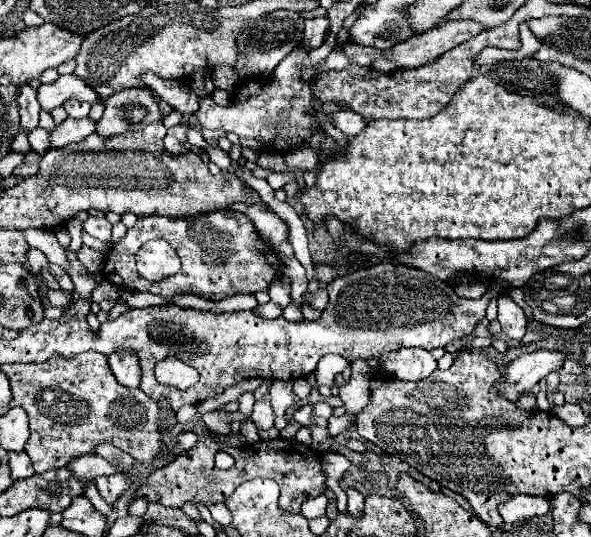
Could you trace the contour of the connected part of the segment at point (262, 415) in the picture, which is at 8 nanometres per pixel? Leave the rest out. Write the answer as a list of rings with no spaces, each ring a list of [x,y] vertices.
[[[264,380],[264,384],[254,392],[256,404],[254,404],[254,412],[252,412],[250,420],[252,420],[258,428],[262,428],[262,430],[272,428],[272,426],[274,426],[274,418],[276,418],[274,412],[272,412],[272,406],[270,406],[270,394],[268,394],[271,383],[272,381],[270,380]]]

